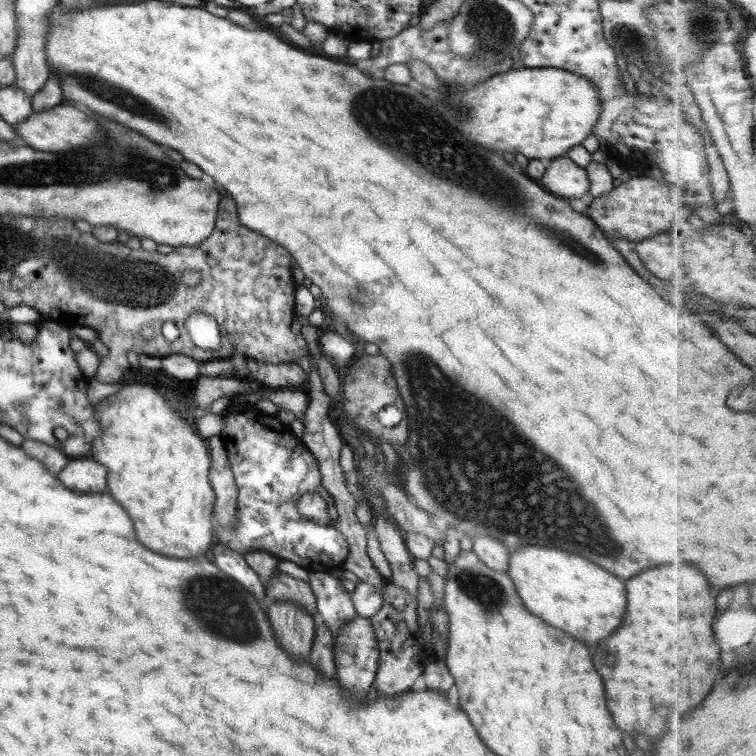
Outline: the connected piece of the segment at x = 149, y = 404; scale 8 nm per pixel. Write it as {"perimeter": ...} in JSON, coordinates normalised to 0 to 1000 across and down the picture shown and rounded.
{"perimeter":[[[163,511],[161,515],[152,522],[138,528],[132,534],[124,537],[124,552],[131,557],[135,577],[124,579],[122,585],[120,603],[124,610],[132,611],[135,616],[142,619],[142,649],[153,664],[159,664],[164,669],[164,675],[169,677],[169,683],[177,688],[177,698],[180,698],[180,709],[185,714],[185,720],[190,720],[196,728],[209,730],[214,735],[225,735],[225,738],[266,738],[275,733],[278,722],[286,714],[282,688],[283,664],[286,656],[280,642],[275,632],[278,622],[278,602],[272,582],[267,577],[262,577],[257,569],[257,562],[249,556],[242,554],[235,544],[233,544],[222,529],[216,526],[216,519],[206,519],[198,511]]]}

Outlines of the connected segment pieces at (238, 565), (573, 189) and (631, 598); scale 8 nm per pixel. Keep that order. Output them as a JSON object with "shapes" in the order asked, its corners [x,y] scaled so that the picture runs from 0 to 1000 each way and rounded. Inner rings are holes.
{"shapes":[[[[286,720],[283,728],[283,746],[302,759],[304,765],[312,767],[316,775],[323,775],[328,779],[331,786],[339,788],[341,799],[347,807],[353,807],[352,795],[349,795],[349,786],[352,786],[352,776],[344,767],[343,762],[328,749],[321,734],[304,728],[294,720]]],[[[738,208],[724,214],[725,222],[714,246],[743,263],[767,262],[778,257],[780,239],[775,224],[763,220],[754,208]]],[[[870,749],[828,770],[831,807],[823,828],[791,857],[802,862],[788,886],[802,907],[812,958],[836,971],[873,976],[886,947],[918,942],[958,894],[955,857],[947,847],[947,791],[937,762],[913,749]]]]}

